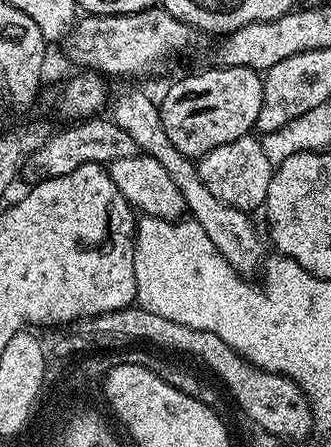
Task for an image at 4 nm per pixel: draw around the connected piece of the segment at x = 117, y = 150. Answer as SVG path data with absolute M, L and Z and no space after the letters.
M93 116L75 124L68 124L68 127L58 134L51 133L42 144L42 148L38 148L38 152L34 152L24 161L22 178L23 181L28 181L28 184L35 184L48 178L66 176L74 172L74 168L82 168L82 164L111 164L114 160L126 160L138 153L141 151L133 137L120 128L111 116Z

